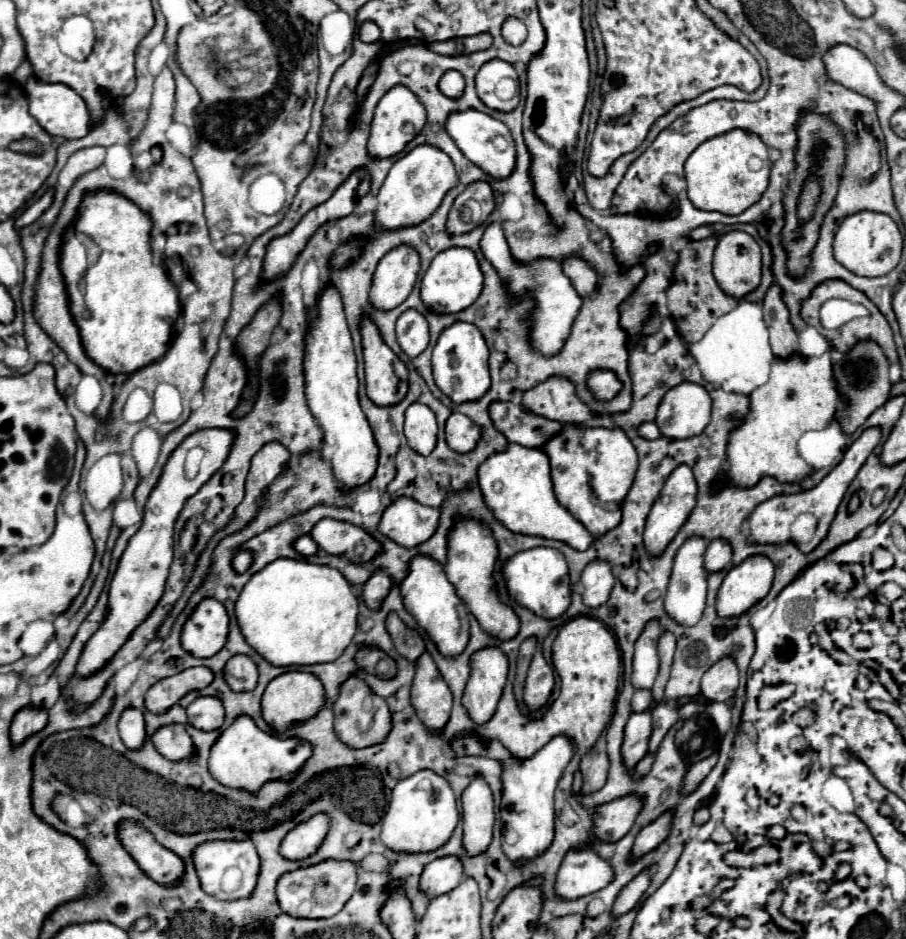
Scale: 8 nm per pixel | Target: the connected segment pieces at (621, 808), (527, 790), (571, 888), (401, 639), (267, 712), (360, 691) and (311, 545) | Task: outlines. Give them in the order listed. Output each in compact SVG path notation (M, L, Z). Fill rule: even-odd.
M626 794L594 808L594 834L604 842L618 842L642 810L642 798Z
M458 732L452 738L450 748L456 756L486 754L488 758L504 762L504 794L500 804L500 816L504 822L502 850L512 862L532 860L536 854L542 854L554 838L554 790L562 778L564 768L574 756L572 740L562 734L554 736L542 750L524 762L516 762L516 758L512 758L512 754L508 754L508 750L504 750L498 740L482 740L480 736L474 736L474 732Z
M572 848L558 870L556 894L574 900L602 890L612 880L614 870L608 860L600 858L592 848Z
M390 612L390 614L386 616L386 630L388 630L388 634L390 634L390 638L392 638L396 650L398 650L404 658L408 658L410 662L414 662L414 660L426 650L422 636L420 636L416 630L408 628L408 626L398 618L398 614L394 614L394 612Z
M292 670L276 676L262 694L262 716L278 732L284 732L296 722L310 718L312 714L316 714L316 710L320 710L320 706L324 706L324 688L320 686L320 680L314 674L300 670Z
M350 676L348 680L344 680L340 684L340 692L338 692L338 698L334 702L334 720L336 720L334 730L336 730L338 738L352 748L380 744L384 740L384 734L388 734L390 724L392 724L384 698L376 696L366 686L366 682L358 676Z
M300 536L300 538L296 538L292 546L294 546L294 548L296 548L296 552L298 552L298 554L302 554L302 556L310 556L310 554L314 554L314 552L318 550L316 542L312 542L312 538L310 538L310 536Z

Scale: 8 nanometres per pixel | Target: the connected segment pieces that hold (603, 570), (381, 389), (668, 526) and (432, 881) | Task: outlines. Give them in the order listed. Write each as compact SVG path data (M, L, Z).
M594 560L590 562L584 572L582 572L582 600L586 606L596 608L604 604L610 596L610 590L614 586L614 576L612 576L612 566L606 560Z
M362 318L360 324L362 332L362 348L364 348L364 366L366 366L366 390L368 398L376 402L378 406L390 406L404 398L408 392L408 368L400 358L386 346L386 342L380 336L380 330L370 318Z
M682 464L678 466L666 480L664 488L660 490L660 496L658 500L654 502L650 514L648 514L648 520L646 520L646 530L644 530L644 546L648 548L648 552L652 556L656 554L662 554L664 546L668 546L668 542L676 536L676 532L680 530L680 526L686 522L686 518L690 516L694 504L696 504L696 480L694 480L694 474L692 474L692 468Z
M442 856L432 860L420 878L420 888L432 898L456 888L464 880L464 868L458 856Z

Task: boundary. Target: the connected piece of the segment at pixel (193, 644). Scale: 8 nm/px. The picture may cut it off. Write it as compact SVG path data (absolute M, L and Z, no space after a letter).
M204 598L182 626L180 642L186 652L198 658L216 654L228 636L228 614L214 598Z

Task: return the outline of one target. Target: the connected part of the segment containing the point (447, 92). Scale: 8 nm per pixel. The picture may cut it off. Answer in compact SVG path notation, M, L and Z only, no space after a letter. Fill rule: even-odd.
M448 70L442 74L438 88L448 98L460 98L460 94L464 92L464 76L456 70Z

